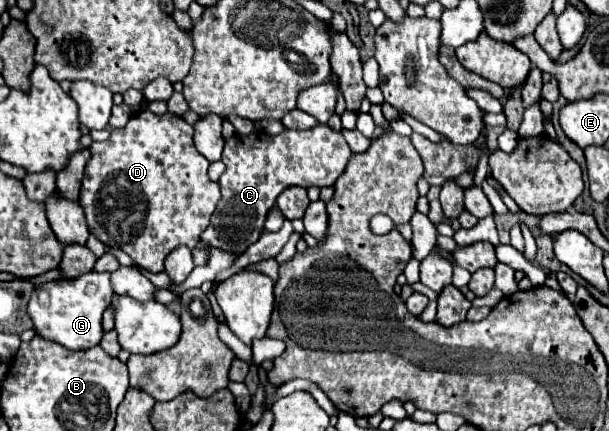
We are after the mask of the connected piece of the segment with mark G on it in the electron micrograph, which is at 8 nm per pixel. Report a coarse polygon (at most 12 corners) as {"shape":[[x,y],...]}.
{"shape":[[110,274],[44,284],[34,330],[70,350],[102,340]]}

